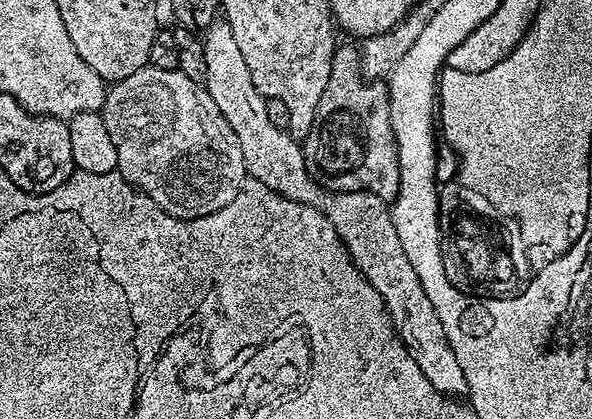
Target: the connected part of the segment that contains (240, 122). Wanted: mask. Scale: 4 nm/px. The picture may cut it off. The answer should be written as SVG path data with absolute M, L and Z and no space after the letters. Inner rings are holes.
M218 19L204 30L201 46L203 47L203 59L207 62L205 89L211 95L211 99L215 99L215 107L219 107L223 119L227 119L227 127L235 131L235 139L239 139L246 174L252 180L263 183L263 187L271 187L271 191L295 203L315 207L323 214L325 220L331 223L331 227L335 227L341 244L349 250L349 258L353 260L354 267L360 271L367 283L371 283L371 287L375 287L375 291L379 291L385 309L389 312L393 329L398 339L407 347L411 359L419 367L423 380L430 388L446 398L464 398L469 388L467 379L463 379L463 367L459 367L459 359L455 359L455 351L451 351L447 343L447 331L443 331L443 323L439 323L439 317L435 315L435 309L431 307L431 299L427 299L427 291L423 291L423 283L419 283L419 275L415 275L415 267L411 267L411 259L407 259L407 251L403 251L403 243L399 243L399 231L395 231L390 202L384 201L386 198L382 194L368 189L350 193L332 193L314 181L305 166L305 150L302 142L296 141L288 131L275 127L275 123L267 119L267 107L265 106L267 98L255 87L255 83L251 83L251 67L247 67L247 62L239 52L235 35L224 20Z

